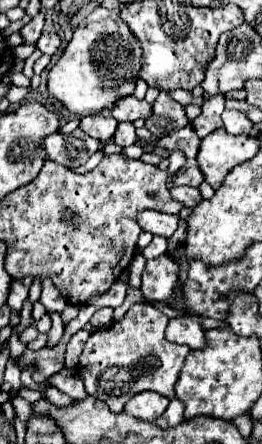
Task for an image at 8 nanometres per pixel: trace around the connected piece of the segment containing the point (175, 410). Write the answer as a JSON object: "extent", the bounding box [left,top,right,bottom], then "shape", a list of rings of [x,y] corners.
{"extent":[156,398,184,428],"shape":[[[172,398],[170,400],[170,406],[166,408],[166,412],[156,420],[156,426],[158,428],[176,428],[178,422],[184,420],[184,406],[182,402],[178,402],[178,398]]]}

